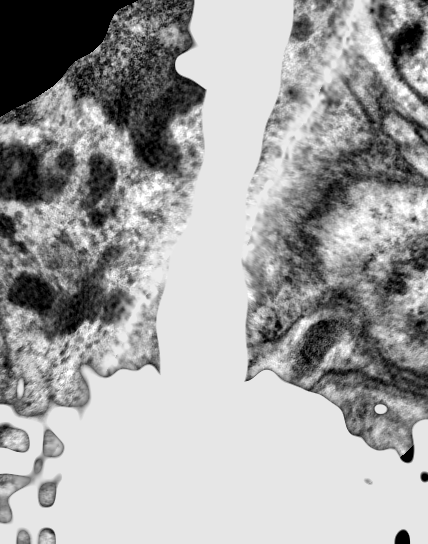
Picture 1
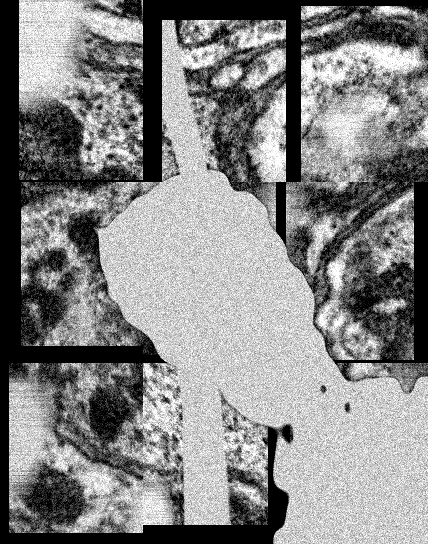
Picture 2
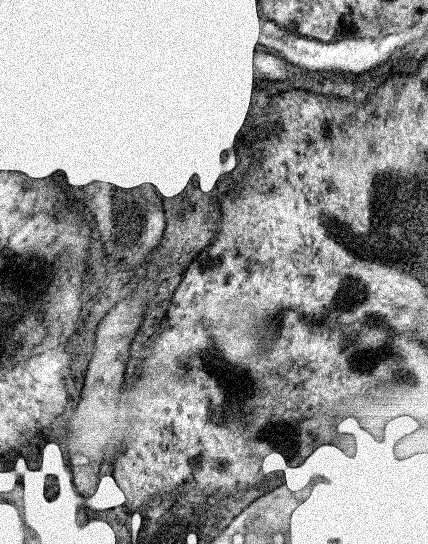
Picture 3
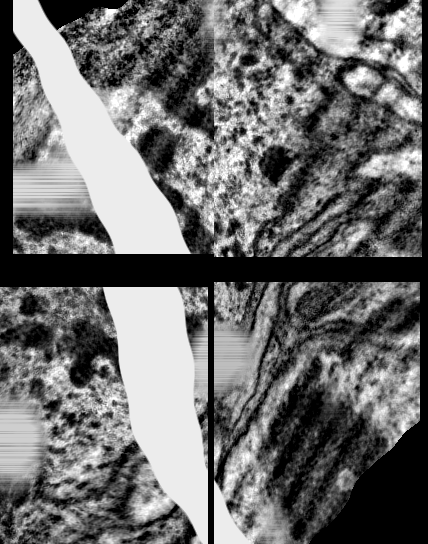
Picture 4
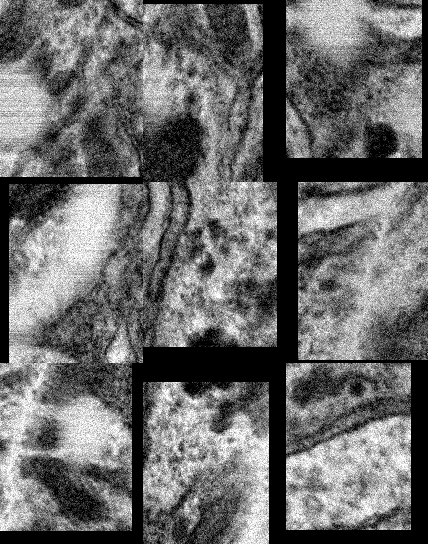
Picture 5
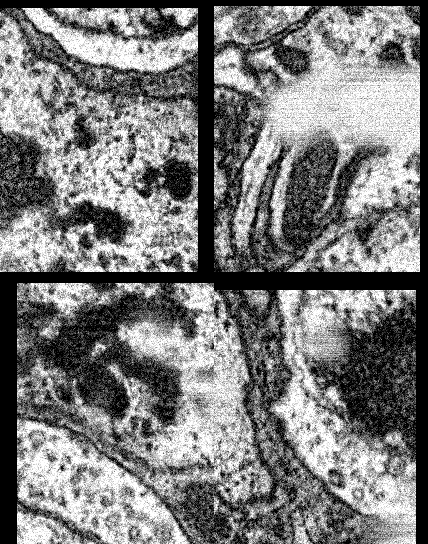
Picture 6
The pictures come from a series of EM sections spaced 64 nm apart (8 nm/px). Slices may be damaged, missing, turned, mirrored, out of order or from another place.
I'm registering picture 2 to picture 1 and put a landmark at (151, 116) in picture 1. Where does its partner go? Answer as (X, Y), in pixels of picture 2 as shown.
(65, 172)

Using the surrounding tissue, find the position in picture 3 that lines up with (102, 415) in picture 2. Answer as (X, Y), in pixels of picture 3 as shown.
(289, 441)

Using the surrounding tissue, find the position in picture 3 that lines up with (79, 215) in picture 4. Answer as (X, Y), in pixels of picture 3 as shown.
(339, 328)

